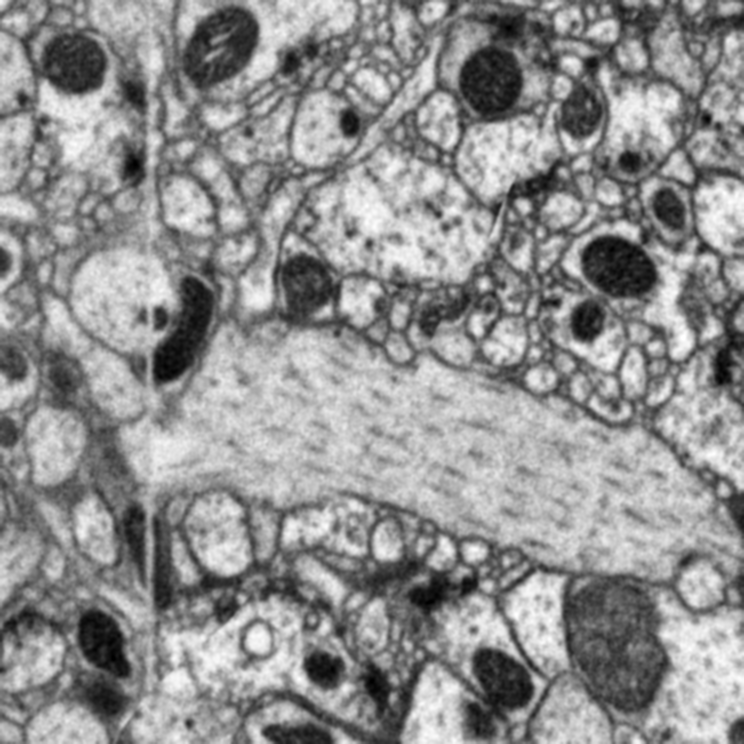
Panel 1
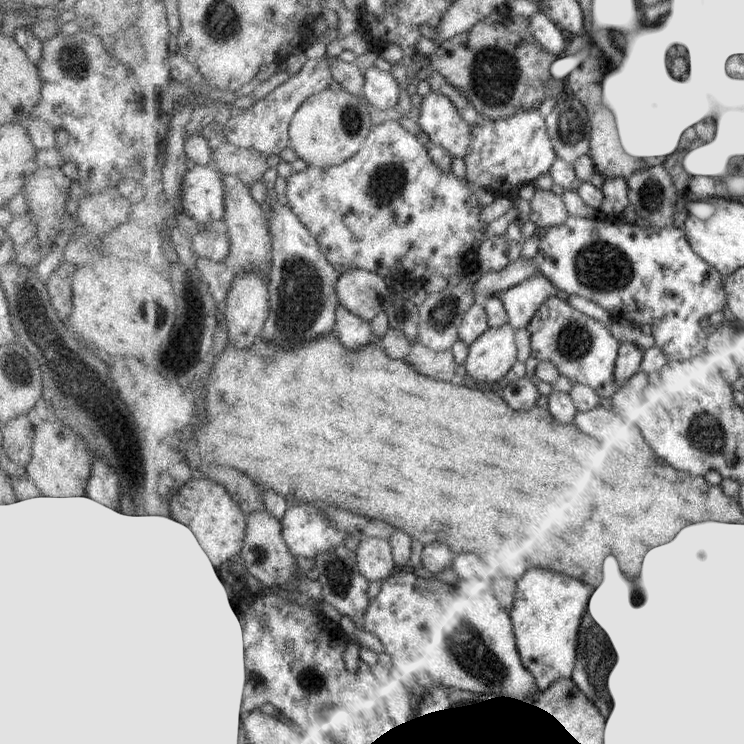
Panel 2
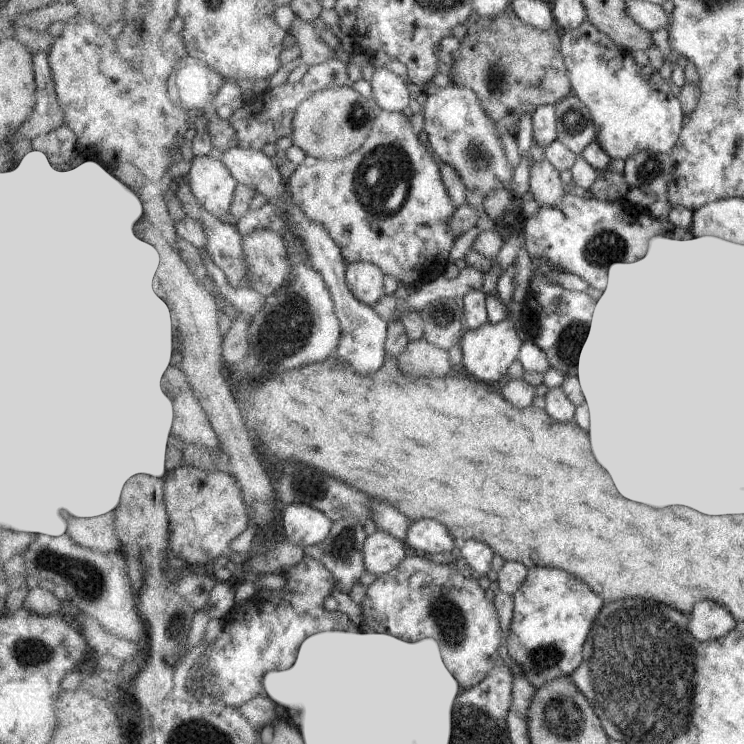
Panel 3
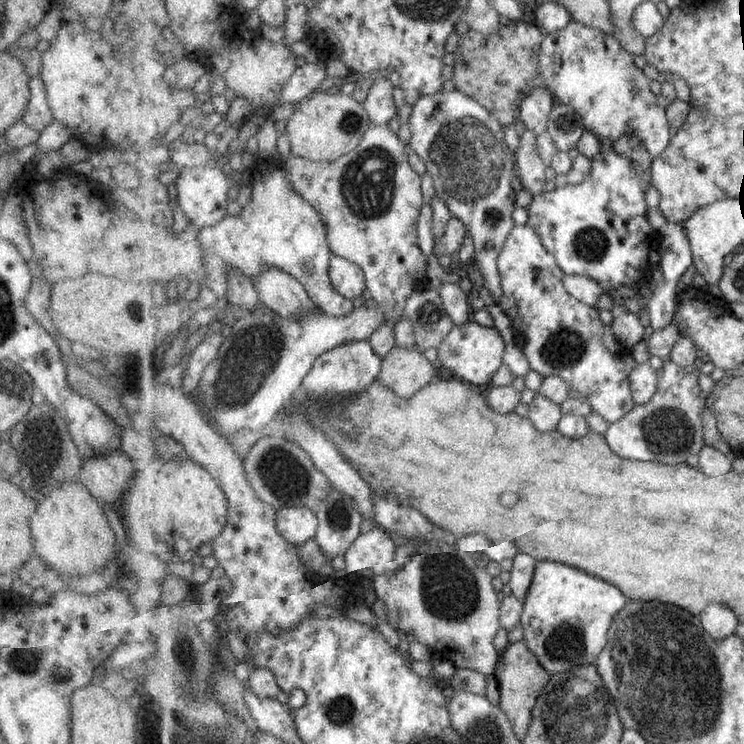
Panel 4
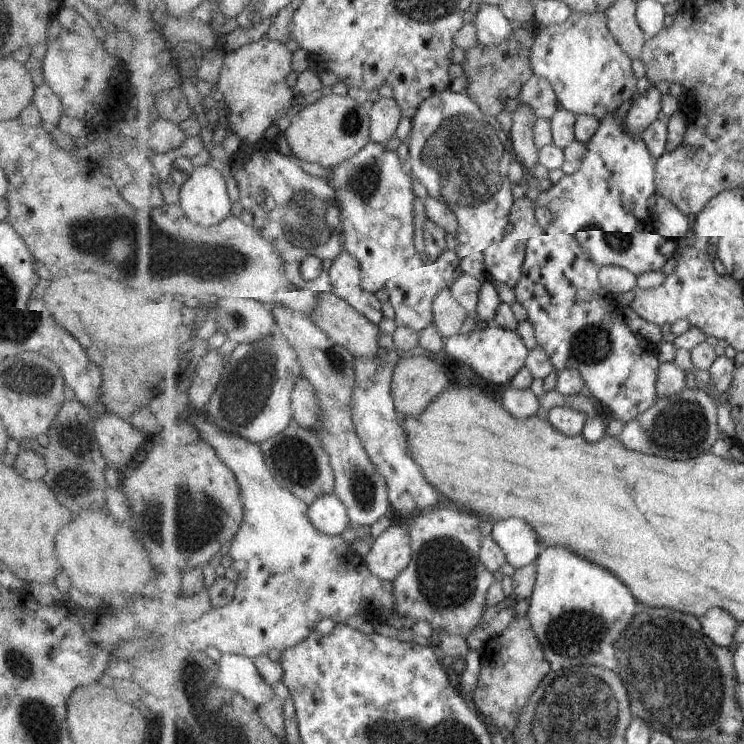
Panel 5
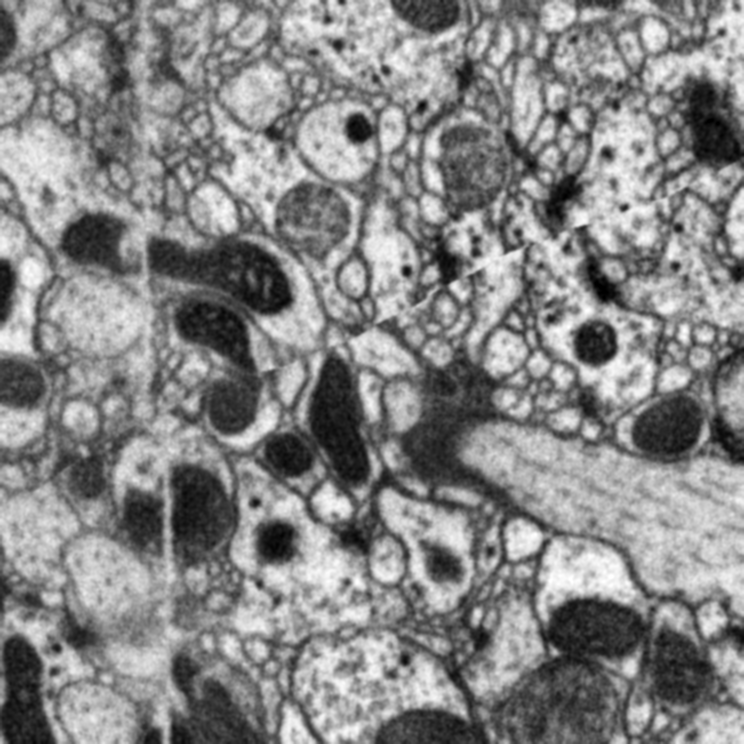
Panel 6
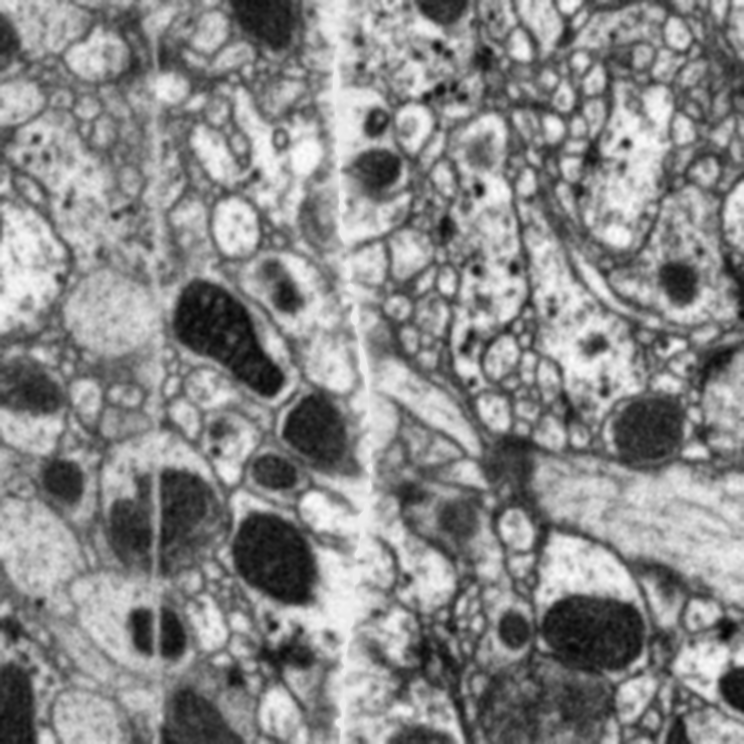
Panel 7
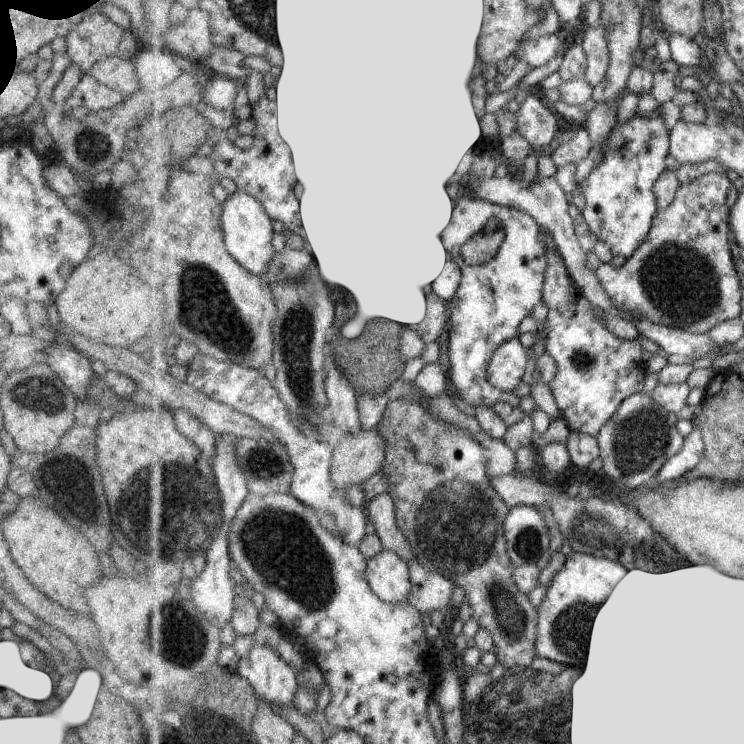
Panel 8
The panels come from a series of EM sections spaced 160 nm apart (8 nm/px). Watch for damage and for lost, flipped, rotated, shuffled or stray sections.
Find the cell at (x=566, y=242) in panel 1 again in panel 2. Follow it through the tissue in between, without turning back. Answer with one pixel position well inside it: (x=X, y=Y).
(x=491, y=283)

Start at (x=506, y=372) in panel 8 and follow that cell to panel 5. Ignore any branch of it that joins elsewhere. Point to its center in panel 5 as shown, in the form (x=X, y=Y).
(x=498, y=354)

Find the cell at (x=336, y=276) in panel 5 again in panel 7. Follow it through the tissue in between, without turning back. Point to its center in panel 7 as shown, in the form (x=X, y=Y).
(x=372, y=264)

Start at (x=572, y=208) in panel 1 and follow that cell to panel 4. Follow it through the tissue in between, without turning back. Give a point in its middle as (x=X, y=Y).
(x=532, y=169)

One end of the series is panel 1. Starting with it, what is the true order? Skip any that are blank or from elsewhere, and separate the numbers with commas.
1, 2, 3, 4, 5, 6, 7, 8

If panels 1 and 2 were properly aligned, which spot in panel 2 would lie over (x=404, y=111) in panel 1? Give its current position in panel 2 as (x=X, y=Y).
(x=406, y=106)

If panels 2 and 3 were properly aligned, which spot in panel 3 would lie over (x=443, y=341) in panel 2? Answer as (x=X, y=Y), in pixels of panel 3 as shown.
(x=448, y=337)

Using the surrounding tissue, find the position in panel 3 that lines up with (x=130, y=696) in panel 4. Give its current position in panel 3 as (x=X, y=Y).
(x=120, y=699)

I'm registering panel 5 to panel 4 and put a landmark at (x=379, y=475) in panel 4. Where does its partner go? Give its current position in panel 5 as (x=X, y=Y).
(x=402, y=471)

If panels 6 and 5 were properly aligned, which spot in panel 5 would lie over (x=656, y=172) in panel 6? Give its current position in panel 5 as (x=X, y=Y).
(x=654, y=168)

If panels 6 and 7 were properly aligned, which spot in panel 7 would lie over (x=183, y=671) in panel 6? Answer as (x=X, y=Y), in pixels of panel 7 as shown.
(x=172, y=683)

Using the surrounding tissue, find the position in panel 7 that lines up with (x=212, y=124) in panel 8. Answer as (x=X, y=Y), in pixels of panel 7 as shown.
(x=212, y=131)

